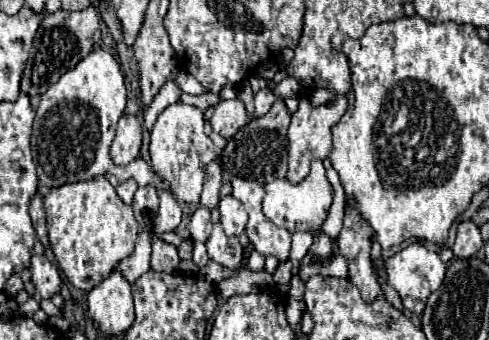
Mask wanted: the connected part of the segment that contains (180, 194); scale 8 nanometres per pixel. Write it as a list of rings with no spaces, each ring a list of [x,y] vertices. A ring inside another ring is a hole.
[[[182,102],[170,104],[164,108],[154,124],[150,138],[150,158],[152,168],[160,174],[168,184],[174,198],[182,204],[198,204],[202,182],[206,176],[206,166],[216,160],[214,144],[204,134],[204,114],[196,106],[186,106]]]

